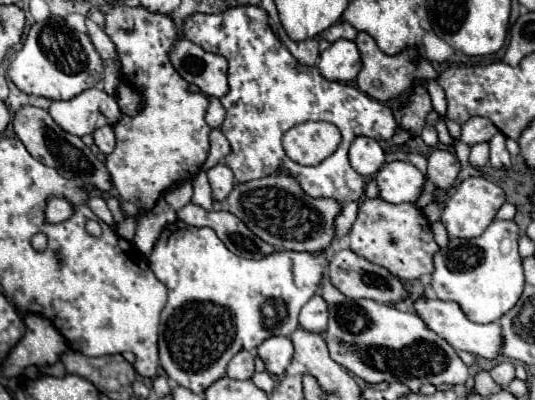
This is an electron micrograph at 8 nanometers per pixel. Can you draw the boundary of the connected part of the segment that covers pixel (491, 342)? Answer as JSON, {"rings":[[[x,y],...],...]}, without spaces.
{"rings":[[[417,300],[415,302],[415,310],[417,314],[425,320],[425,324],[437,332],[441,338],[445,338],[455,350],[463,350],[469,352],[477,358],[485,358],[485,360],[495,360],[497,356],[501,356],[501,346],[503,346],[503,336],[501,336],[501,326],[499,322],[491,322],[491,324],[475,324],[471,322],[461,308],[455,302],[443,302],[443,300]]]}

